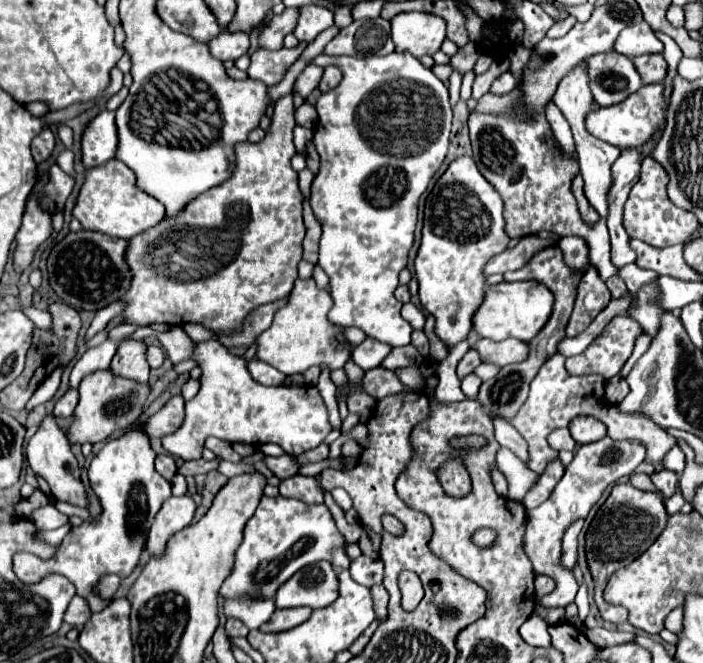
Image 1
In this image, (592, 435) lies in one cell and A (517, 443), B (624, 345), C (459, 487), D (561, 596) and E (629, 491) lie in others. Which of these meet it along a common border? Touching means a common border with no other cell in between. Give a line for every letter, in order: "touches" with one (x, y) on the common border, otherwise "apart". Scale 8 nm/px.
A: apart
B: apart
C: apart
D: touches (594, 441)
E: apart

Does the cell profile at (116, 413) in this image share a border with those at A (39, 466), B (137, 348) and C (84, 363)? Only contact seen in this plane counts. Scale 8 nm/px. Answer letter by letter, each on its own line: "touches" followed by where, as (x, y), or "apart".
A: touches (68, 438)
B: touches (126, 377)
C: touches (91, 372)

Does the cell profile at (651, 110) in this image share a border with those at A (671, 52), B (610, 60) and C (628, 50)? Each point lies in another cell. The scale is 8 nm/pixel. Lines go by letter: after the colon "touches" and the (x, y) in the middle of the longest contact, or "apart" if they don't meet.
A: touches (664, 91)
B: touches (622, 101)
C: apart

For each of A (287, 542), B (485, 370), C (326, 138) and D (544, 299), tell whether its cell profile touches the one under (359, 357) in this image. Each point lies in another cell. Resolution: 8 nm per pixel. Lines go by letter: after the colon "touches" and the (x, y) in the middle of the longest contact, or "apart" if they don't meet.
A: apart
B: apart
C: touches (380, 340)
D: apart

